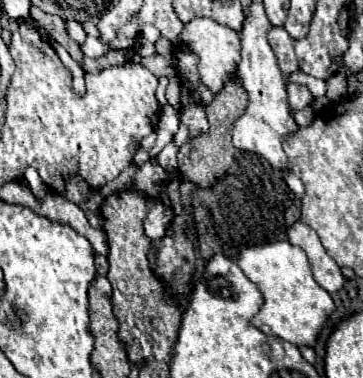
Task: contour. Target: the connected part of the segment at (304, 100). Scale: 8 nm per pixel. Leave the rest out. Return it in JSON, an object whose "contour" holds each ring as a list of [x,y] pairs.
{"contour":[[[288,83],[288,101],[290,101],[290,107],[296,111],[296,109],[304,109],[306,105],[310,105],[312,101],[312,93],[306,85],[298,85],[298,83]]]}

